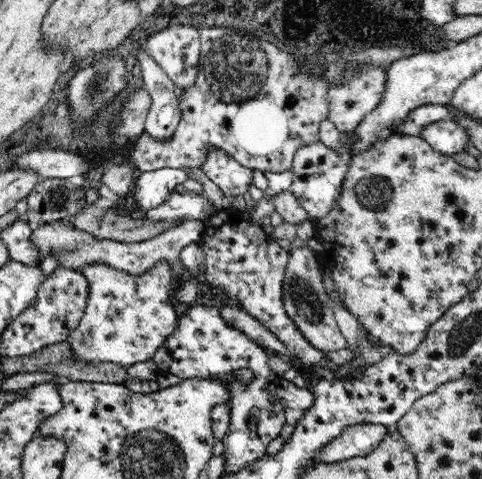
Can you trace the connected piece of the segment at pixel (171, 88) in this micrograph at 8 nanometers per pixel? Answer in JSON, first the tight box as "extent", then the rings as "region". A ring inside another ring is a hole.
{"extent":[139,53,181,140],"region":[[[139,53],[139,61],[141,61],[141,69],[143,75],[143,87],[148,94],[148,105],[150,109],[145,114],[144,129],[155,140],[171,139],[173,133],[177,129],[177,125],[181,121],[181,111],[179,110],[179,97],[175,94],[176,85],[171,78],[163,71],[163,68],[153,61],[147,53]]]}

